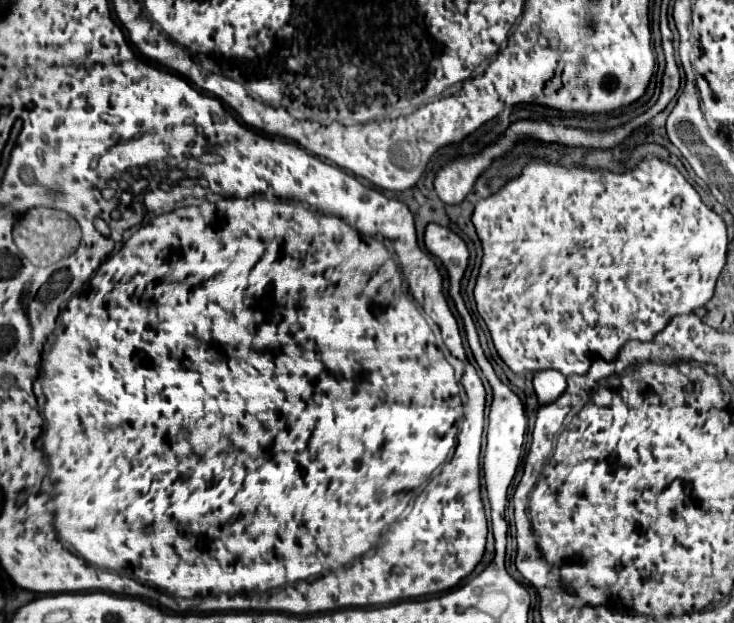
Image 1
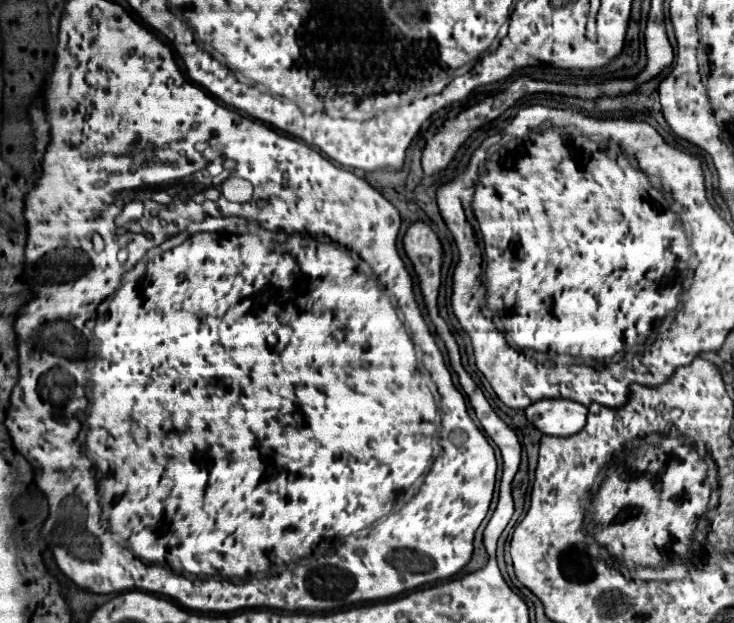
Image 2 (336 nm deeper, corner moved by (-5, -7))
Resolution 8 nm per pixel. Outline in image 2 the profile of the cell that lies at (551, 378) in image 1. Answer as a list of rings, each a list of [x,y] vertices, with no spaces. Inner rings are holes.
[[[540,399],[526,409],[526,419],[548,435],[568,437],[586,425],[588,407],[566,399]]]

